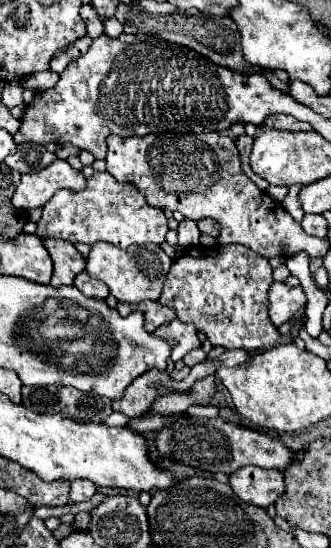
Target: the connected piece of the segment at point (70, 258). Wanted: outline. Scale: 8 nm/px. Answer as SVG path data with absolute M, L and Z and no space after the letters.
M43 239L45 249L49 251L53 259L53 277L51 285L73 285L73 279L77 273L85 269L85 257L75 249L75 245L59 239Z

